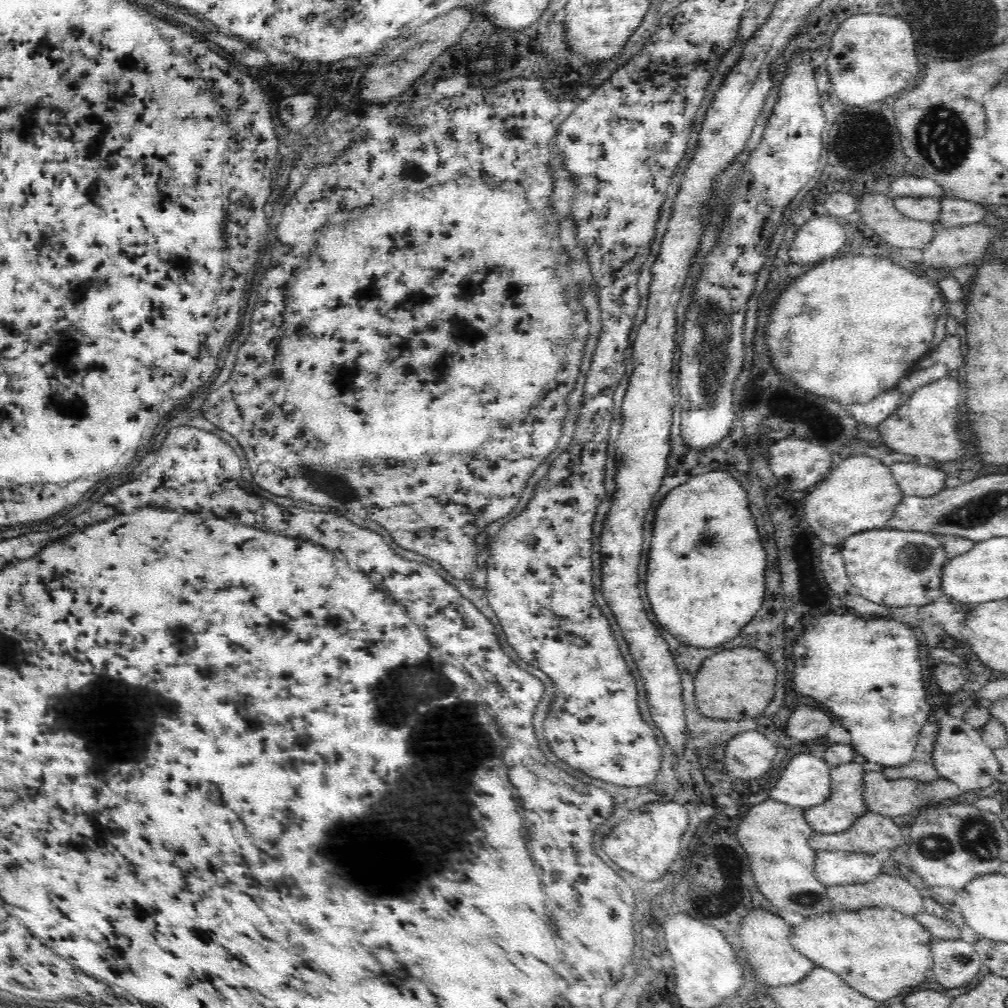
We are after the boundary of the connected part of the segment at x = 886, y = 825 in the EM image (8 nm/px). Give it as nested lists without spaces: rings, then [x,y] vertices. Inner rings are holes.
[[[866,811],[862,816],[857,817],[856,822],[838,834],[822,835],[820,833],[813,833],[810,837],[809,845],[812,850],[820,851],[846,851],[846,852],[872,852],[877,853],[882,849],[893,850],[901,846],[905,841],[902,836],[901,828],[892,821],[890,817]]]

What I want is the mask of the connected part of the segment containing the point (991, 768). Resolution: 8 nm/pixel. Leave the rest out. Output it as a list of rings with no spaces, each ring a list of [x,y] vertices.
[[[950,713],[939,715],[936,740],[933,745],[932,764],[938,774],[956,783],[960,790],[980,790],[996,785],[995,778],[1000,774],[1000,763],[995,753],[986,745],[981,731],[968,724],[963,718],[956,718]]]

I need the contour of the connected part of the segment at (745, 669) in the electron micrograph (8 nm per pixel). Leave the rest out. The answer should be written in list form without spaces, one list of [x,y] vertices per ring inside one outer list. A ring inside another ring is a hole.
[[[732,648],[718,652],[702,662],[696,674],[696,704],[704,716],[729,720],[744,720],[763,714],[774,698],[776,668],[768,656],[756,648]]]

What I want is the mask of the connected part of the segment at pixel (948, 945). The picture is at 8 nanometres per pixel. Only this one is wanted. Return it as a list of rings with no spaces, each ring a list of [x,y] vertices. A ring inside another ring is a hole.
[[[961,939],[934,940],[930,944],[933,955],[932,972],[944,990],[966,986],[982,970],[974,946]]]

